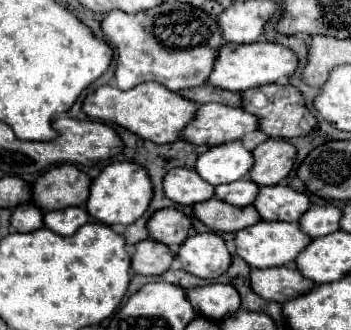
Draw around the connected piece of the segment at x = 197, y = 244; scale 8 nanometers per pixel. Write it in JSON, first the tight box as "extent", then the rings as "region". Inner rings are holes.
{"extent":[176,233,230,279],"region":[[[214,233],[188,237],[180,245],[176,257],[180,259],[184,271],[202,279],[216,279],[230,267],[230,253],[224,241]]]}

